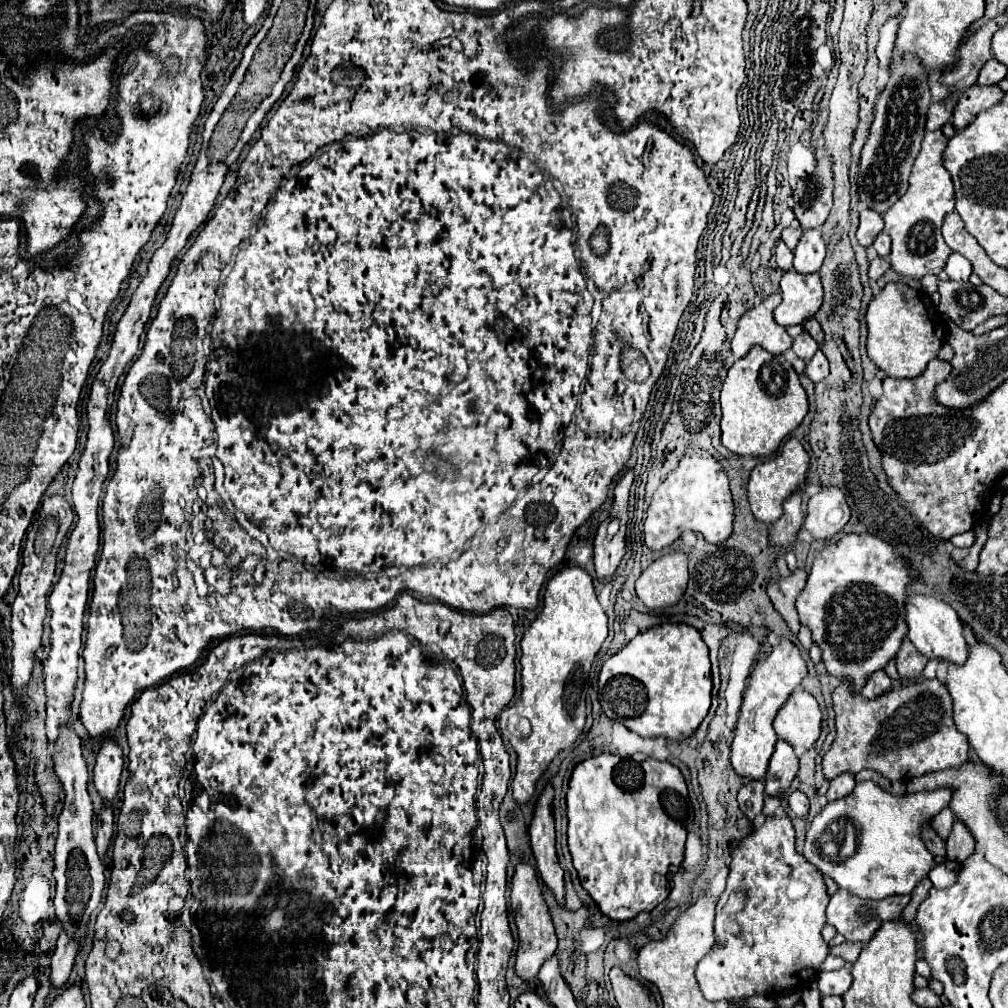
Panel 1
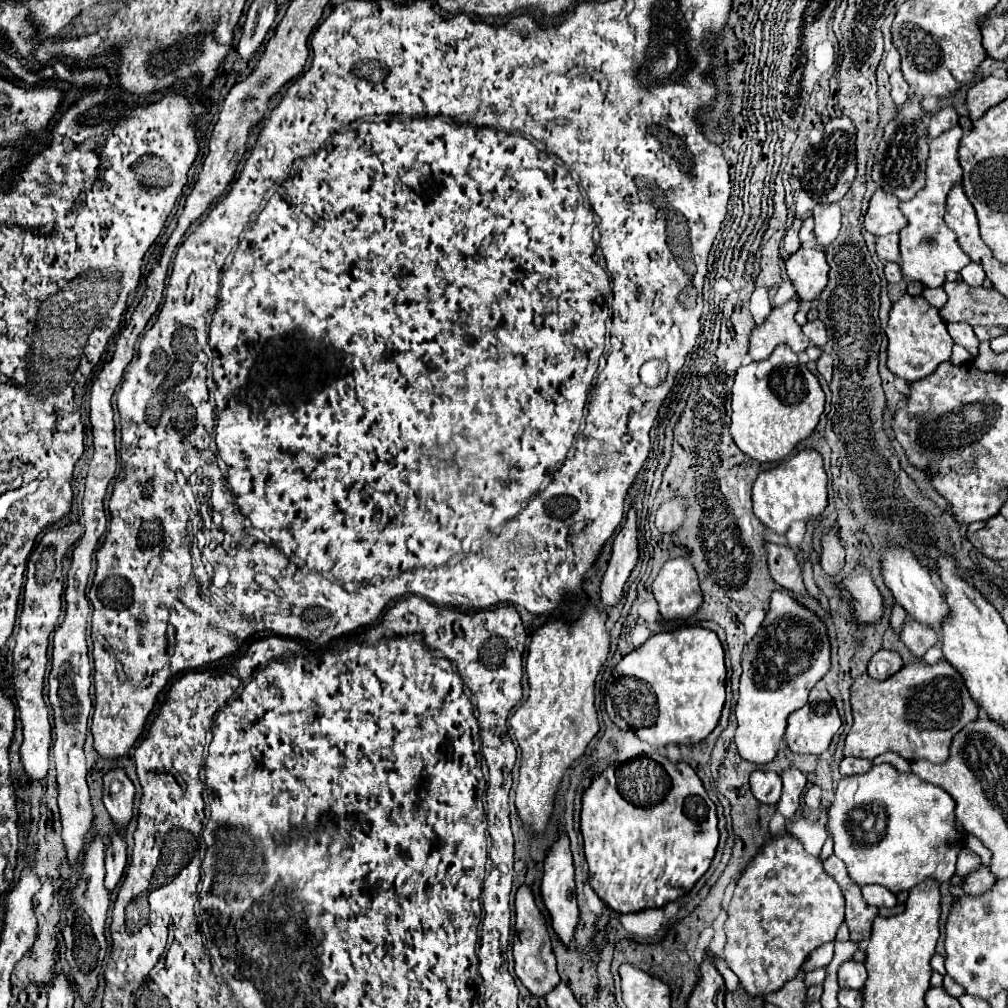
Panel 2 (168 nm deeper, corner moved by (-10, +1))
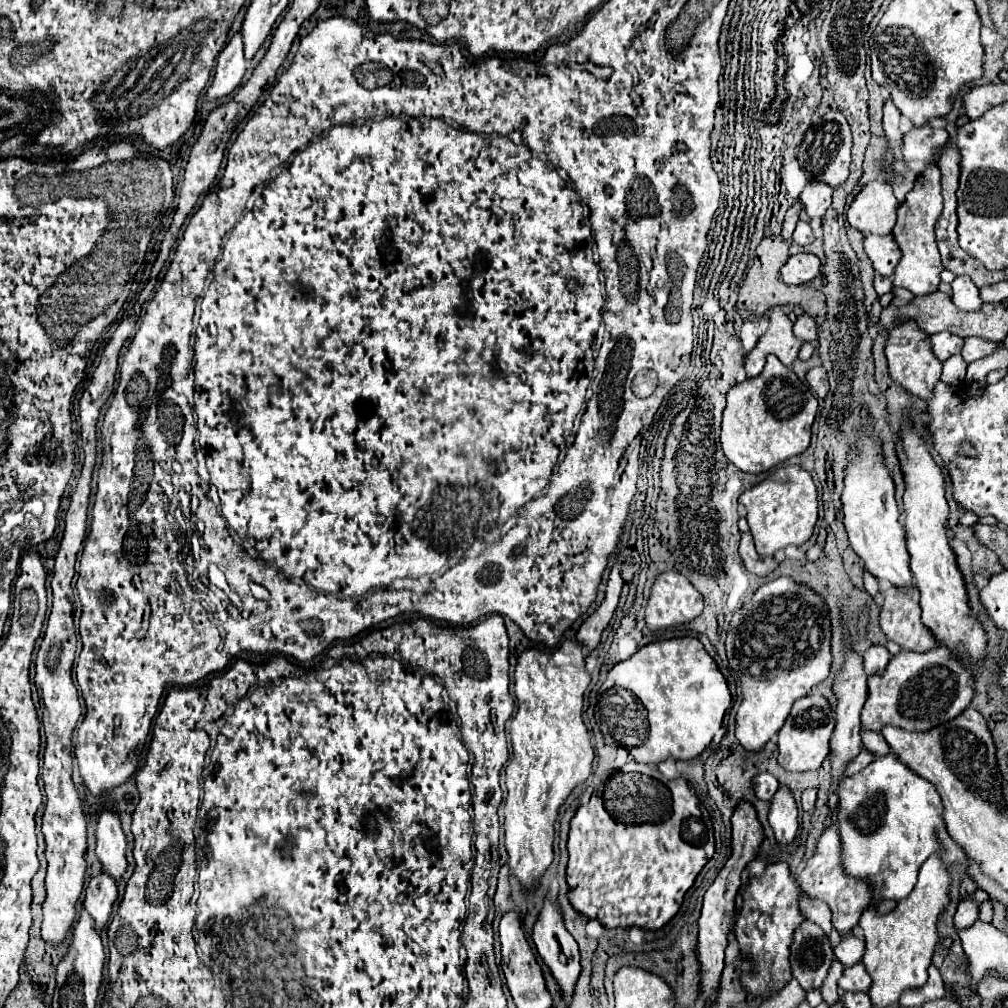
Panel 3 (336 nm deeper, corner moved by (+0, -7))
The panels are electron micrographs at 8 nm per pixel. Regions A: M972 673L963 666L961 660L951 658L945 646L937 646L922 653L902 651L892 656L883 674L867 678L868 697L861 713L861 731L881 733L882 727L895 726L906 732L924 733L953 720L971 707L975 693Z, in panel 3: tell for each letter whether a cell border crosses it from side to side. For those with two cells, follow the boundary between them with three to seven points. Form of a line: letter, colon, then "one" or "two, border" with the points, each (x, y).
A: one

